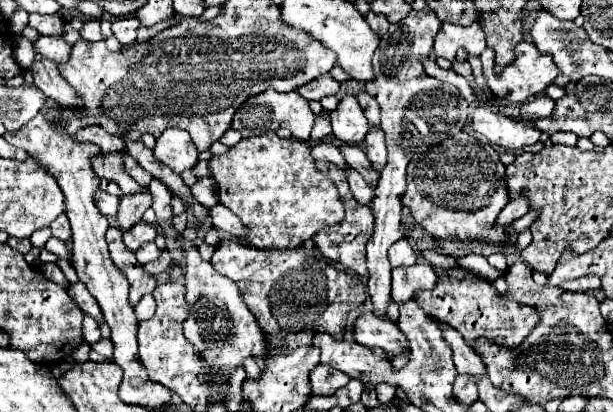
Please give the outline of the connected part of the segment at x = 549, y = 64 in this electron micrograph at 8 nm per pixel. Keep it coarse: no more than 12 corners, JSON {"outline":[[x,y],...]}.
{"outline":[[522,41],[516,61],[494,71],[482,55],[484,79],[498,99],[526,103],[556,81],[560,69],[536,45]]}

